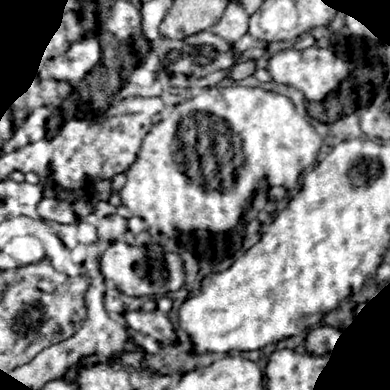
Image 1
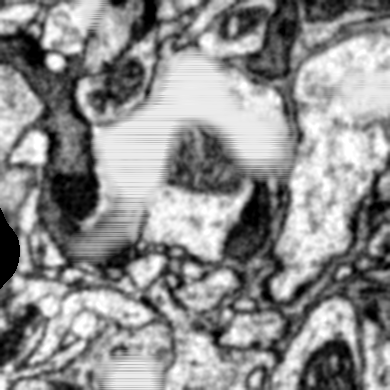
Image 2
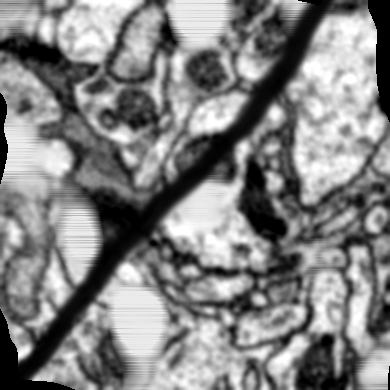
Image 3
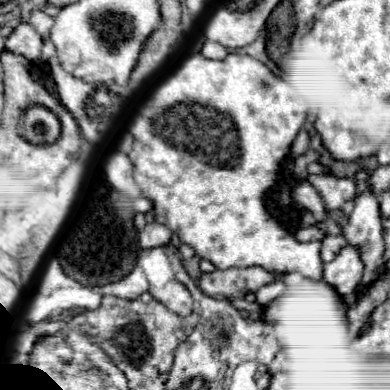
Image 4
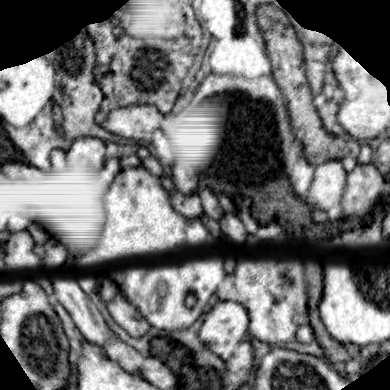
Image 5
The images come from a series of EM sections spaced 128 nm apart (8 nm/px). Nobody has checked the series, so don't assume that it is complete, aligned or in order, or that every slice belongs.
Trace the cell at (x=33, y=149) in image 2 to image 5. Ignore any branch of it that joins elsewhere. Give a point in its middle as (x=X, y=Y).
(x=326, y=188)

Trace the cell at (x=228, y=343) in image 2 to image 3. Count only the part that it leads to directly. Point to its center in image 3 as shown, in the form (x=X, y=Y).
(x=256, y=327)

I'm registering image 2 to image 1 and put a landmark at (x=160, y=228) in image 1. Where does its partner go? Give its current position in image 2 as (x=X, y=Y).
(x=183, y=241)

